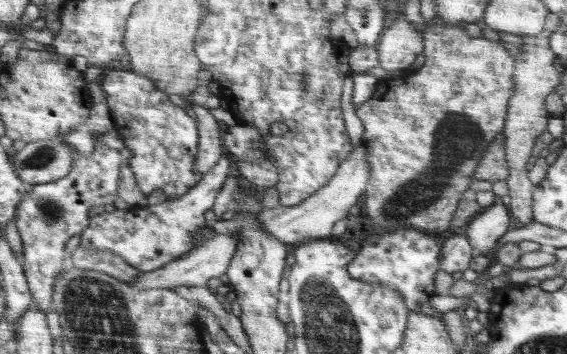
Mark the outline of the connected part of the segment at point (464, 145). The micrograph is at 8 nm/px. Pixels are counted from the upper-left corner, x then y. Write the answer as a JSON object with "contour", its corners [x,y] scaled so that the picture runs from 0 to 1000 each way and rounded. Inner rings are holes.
{"contour":[[[769,59],[751,71],[744,90],[750,119],[746,186],[709,229],[679,226],[674,249],[626,311],[640,347],[638,395],[656,466],[656,503],[642,540],[640,593],[647,593],[647,633],[661,653],[735,644],[757,664],[785,655],[802,616],[818,542],[827,534],[841,458],[862,404],[887,367],[896,291],[910,266],[908,169],[885,127],[855,107],[831,107],[817,71]]]}

